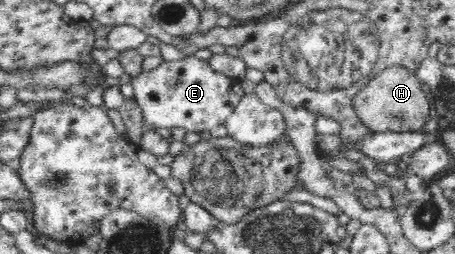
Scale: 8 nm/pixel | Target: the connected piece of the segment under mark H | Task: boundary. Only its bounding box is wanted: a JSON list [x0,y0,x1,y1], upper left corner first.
[352,66,432,132]

